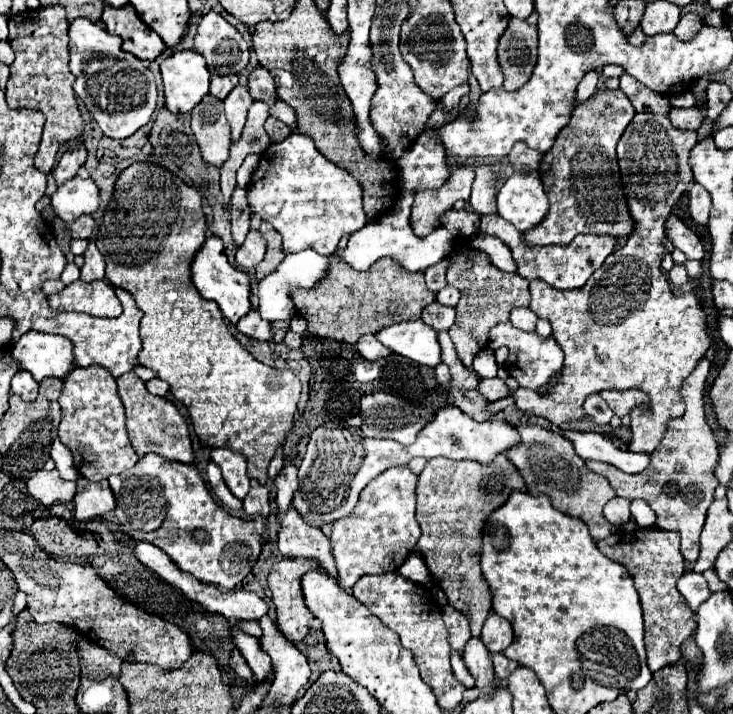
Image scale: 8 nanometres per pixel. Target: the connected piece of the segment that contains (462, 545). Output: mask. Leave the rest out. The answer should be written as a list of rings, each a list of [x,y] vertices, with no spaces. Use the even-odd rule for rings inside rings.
[[[496,455],[488,465],[470,459],[430,459],[418,477],[416,517],[422,527],[418,547],[424,549],[428,571],[444,589],[448,603],[468,617],[474,637],[480,637],[482,625],[492,611],[492,593],[480,571],[480,535],[490,513],[504,505],[514,489],[524,491],[526,485],[506,455]]]

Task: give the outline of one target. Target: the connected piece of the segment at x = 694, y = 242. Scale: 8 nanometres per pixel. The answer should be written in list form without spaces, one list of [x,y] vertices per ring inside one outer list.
[[[671,214],[665,222],[665,231],[676,249],[688,255],[688,259],[702,259],[704,247],[696,233],[691,230],[681,219]]]

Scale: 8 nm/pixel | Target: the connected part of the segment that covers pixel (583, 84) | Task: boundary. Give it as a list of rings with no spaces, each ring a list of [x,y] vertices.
[[[592,71],[592,73],[588,73],[588,75],[580,81],[580,85],[578,85],[578,91],[576,91],[576,105],[580,105],[584,99],[592,97],[592,95],[596,93],[596,85],[598,85],[598,73]]]

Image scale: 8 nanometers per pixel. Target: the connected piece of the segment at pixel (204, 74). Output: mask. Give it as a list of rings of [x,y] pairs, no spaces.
[[[178,51],[160,65],[166,107],[172,113],[190,113],[208,95],[210,73],[196,51]]]

